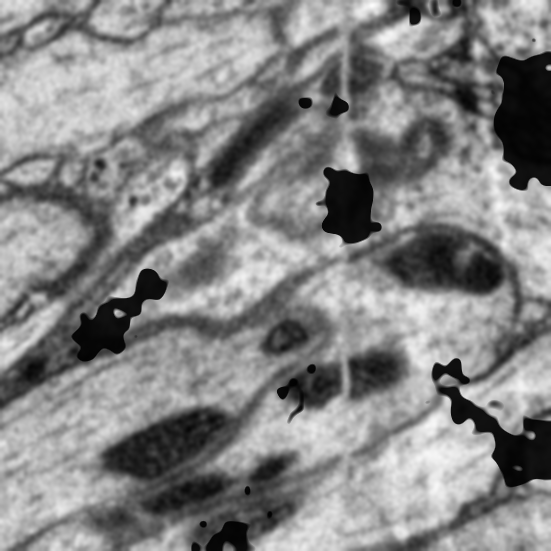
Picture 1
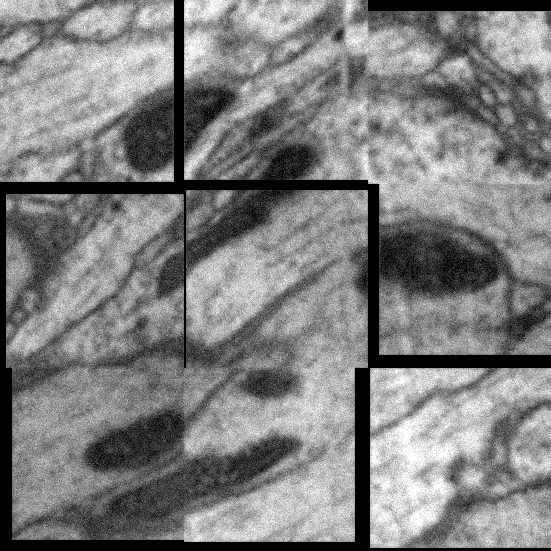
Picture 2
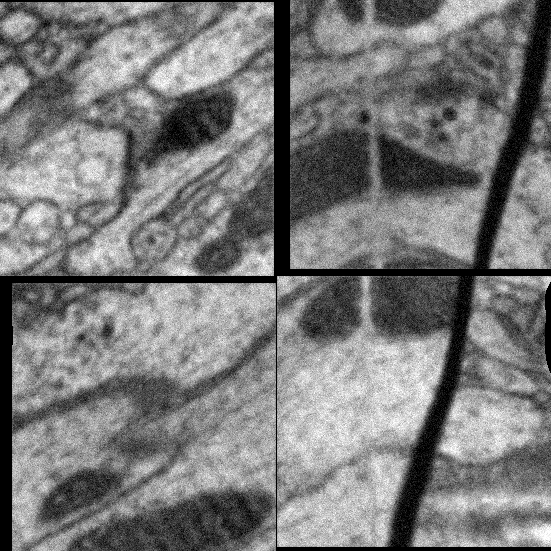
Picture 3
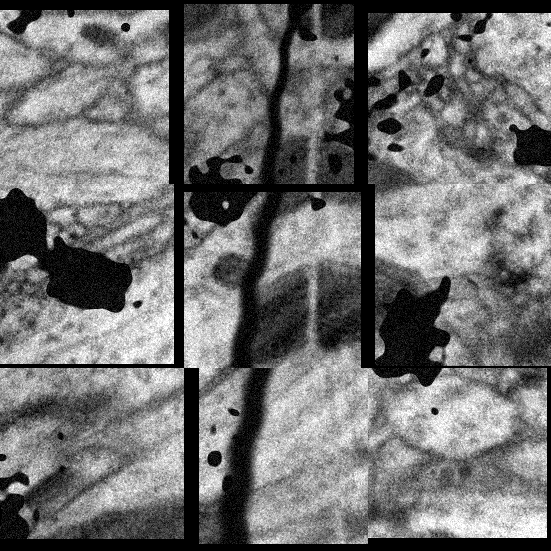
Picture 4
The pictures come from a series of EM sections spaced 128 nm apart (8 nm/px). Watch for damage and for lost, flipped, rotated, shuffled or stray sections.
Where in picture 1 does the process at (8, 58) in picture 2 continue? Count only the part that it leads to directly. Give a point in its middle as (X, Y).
(45, 29)

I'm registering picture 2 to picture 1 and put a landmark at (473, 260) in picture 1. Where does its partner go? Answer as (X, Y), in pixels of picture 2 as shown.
(485, 247)

